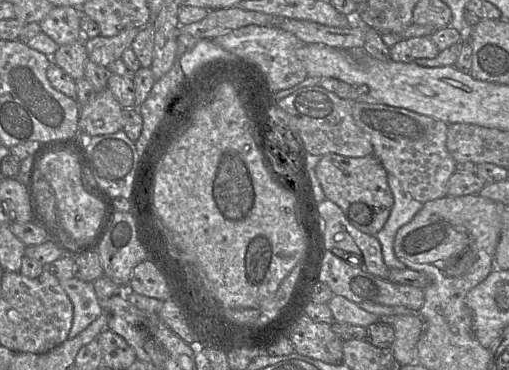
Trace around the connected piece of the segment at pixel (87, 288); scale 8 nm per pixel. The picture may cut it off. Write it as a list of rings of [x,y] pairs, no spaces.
[[[73,277],[59,280],[59,284],[73,304],[74,316],[69,338],[74,338],[101,315],[102,308],[92,282]]]

